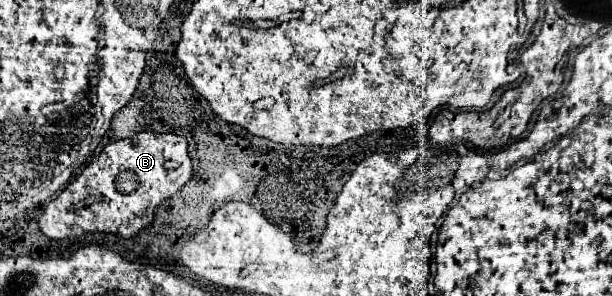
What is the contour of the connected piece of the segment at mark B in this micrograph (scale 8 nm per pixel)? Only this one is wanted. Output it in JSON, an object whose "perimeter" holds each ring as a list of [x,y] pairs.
{"perimeter":[[[139,132],[135,140],[117,140],[103,148],[97,160],[93,160],[73,182],[65,186],[65,190],[51,200],[43,216],[39,220],[39,228],[45,236],[61,240],[81,234],[93,234],[93,232],[109,232],[119,238],[133,238],[139,230],[149,226],[153,222],[153,214],[159,204],[163,204],[167,198],[171,198],[175,192],[179,192],[187,182],[191,180],[191,158],[187,154],[187,140],[179,134],[157,134],[157,132]]]}

